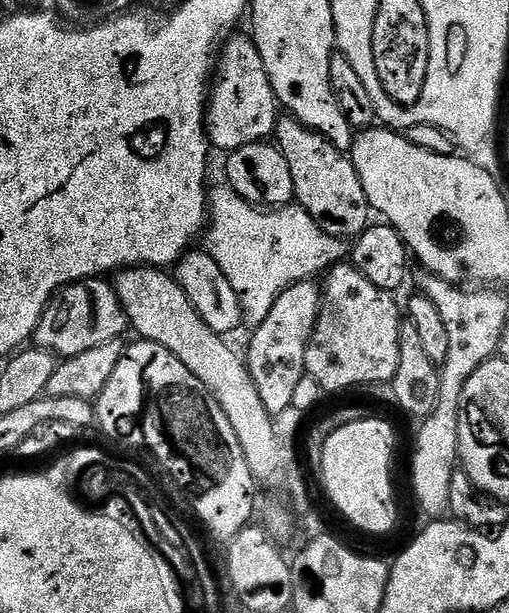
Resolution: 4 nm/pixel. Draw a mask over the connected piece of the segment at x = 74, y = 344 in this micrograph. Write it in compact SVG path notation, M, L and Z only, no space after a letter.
M87 278L85 282L74 282L54 295L40 316L32 342L37 349L47 350L65 360L80 356L80 352L89 352L91 348L100 348L100 344L117 342L127 330L126 313L113 285L102 278Z

